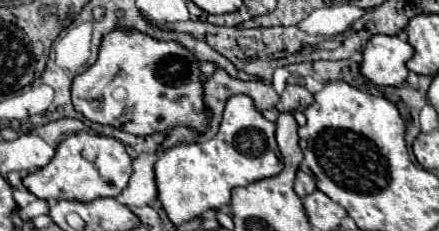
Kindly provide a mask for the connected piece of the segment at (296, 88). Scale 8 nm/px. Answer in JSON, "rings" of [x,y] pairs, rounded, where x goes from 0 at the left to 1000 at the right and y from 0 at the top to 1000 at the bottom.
{"rings":[[[654,368],[631,446],[631,481],[636,489],[695,481],[708,446],[713,446],[713,411],[690,368]]]}

